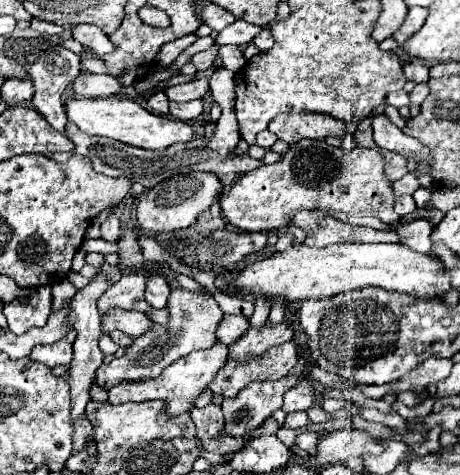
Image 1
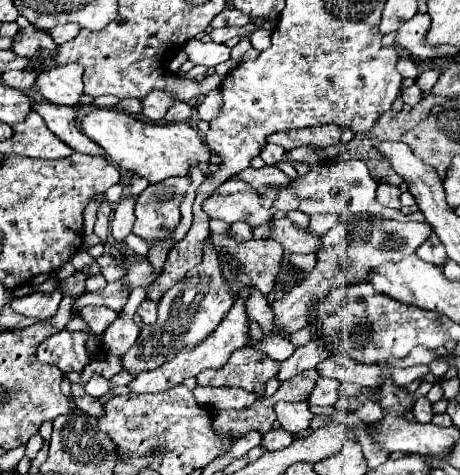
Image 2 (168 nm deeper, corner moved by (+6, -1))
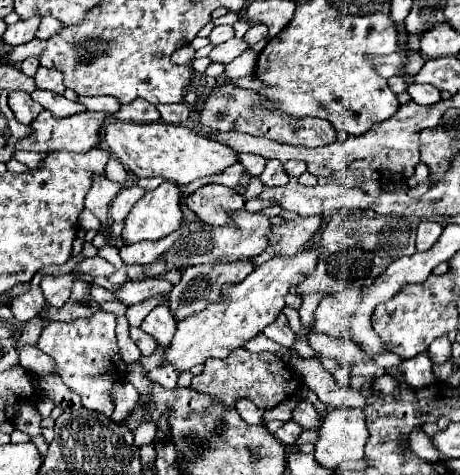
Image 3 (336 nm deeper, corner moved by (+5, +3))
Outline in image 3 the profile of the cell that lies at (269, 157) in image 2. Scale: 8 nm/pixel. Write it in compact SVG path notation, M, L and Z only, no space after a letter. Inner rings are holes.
M269 160L265 170L259 174L259 180L267 188L279 188L289 182L289 176L283 172L283 164L279 160Z

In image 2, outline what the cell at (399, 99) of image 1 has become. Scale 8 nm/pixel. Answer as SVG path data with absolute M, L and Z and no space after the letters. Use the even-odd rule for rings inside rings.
M414 84L414 86L410 86L410 88L404 88L400 98L402 98L402 102L404 102L404 104L414 106L418 100L422 100L422 92L420 92L420 88Z

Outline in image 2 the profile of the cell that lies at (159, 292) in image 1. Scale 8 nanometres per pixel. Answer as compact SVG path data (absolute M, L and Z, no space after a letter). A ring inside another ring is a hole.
M144 300L140 306L138 306L138 314L142 318L144 324L152 324L156 320L156 302L152 300Z

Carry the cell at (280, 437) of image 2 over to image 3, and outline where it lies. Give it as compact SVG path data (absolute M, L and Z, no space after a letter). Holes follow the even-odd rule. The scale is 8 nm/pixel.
M289 420L289 422L283 424L283 428L279 428L279 430L275 432L275 436L277 436L283 444L291 446L291 444L297 442L297 438L301 436L301 432L303 432L303 428L301 428L295 420Z

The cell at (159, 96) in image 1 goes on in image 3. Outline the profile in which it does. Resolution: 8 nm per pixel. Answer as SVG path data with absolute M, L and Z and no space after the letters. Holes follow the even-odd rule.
M79 96L77 102L79 102L79 104L85 104L85 108L91 110L91 112L115 114L115 112L119 112L119 108L121 108L119 100L115 100L115 98L111 98L111 96L99 96L99 98L85 98L85 96Z

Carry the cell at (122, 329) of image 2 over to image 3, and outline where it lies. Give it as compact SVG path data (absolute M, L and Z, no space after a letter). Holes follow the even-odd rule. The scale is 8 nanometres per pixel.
M131 328L131 330L129 330L129 336L131 336L131 340L137 344L137 348L141 350L141 354L143 354L145 358L155 352L157 342L151 340L151 336L149 336L147 332L143 332L141 328Z

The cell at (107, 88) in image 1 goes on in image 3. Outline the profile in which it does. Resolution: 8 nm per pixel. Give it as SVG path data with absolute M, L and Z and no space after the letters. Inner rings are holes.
M39 68L35 74L35 82L39 90L51 90L55 94L63 94L65 84L63 84L63 74L59 70L51 70L51 68Z

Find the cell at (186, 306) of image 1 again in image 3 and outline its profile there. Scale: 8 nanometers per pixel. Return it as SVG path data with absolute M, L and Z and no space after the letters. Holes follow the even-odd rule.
M239 260L235 264L201 264L201 266L187 268L181 276L181 282L173 286L169 294L169 308L173 310L173 316L177 320L185 320L187 316L201 312L207 304L219 300L219 292L223 284L235 284L245 276L249 276L253 270L255 270L255 264L251 260Z

